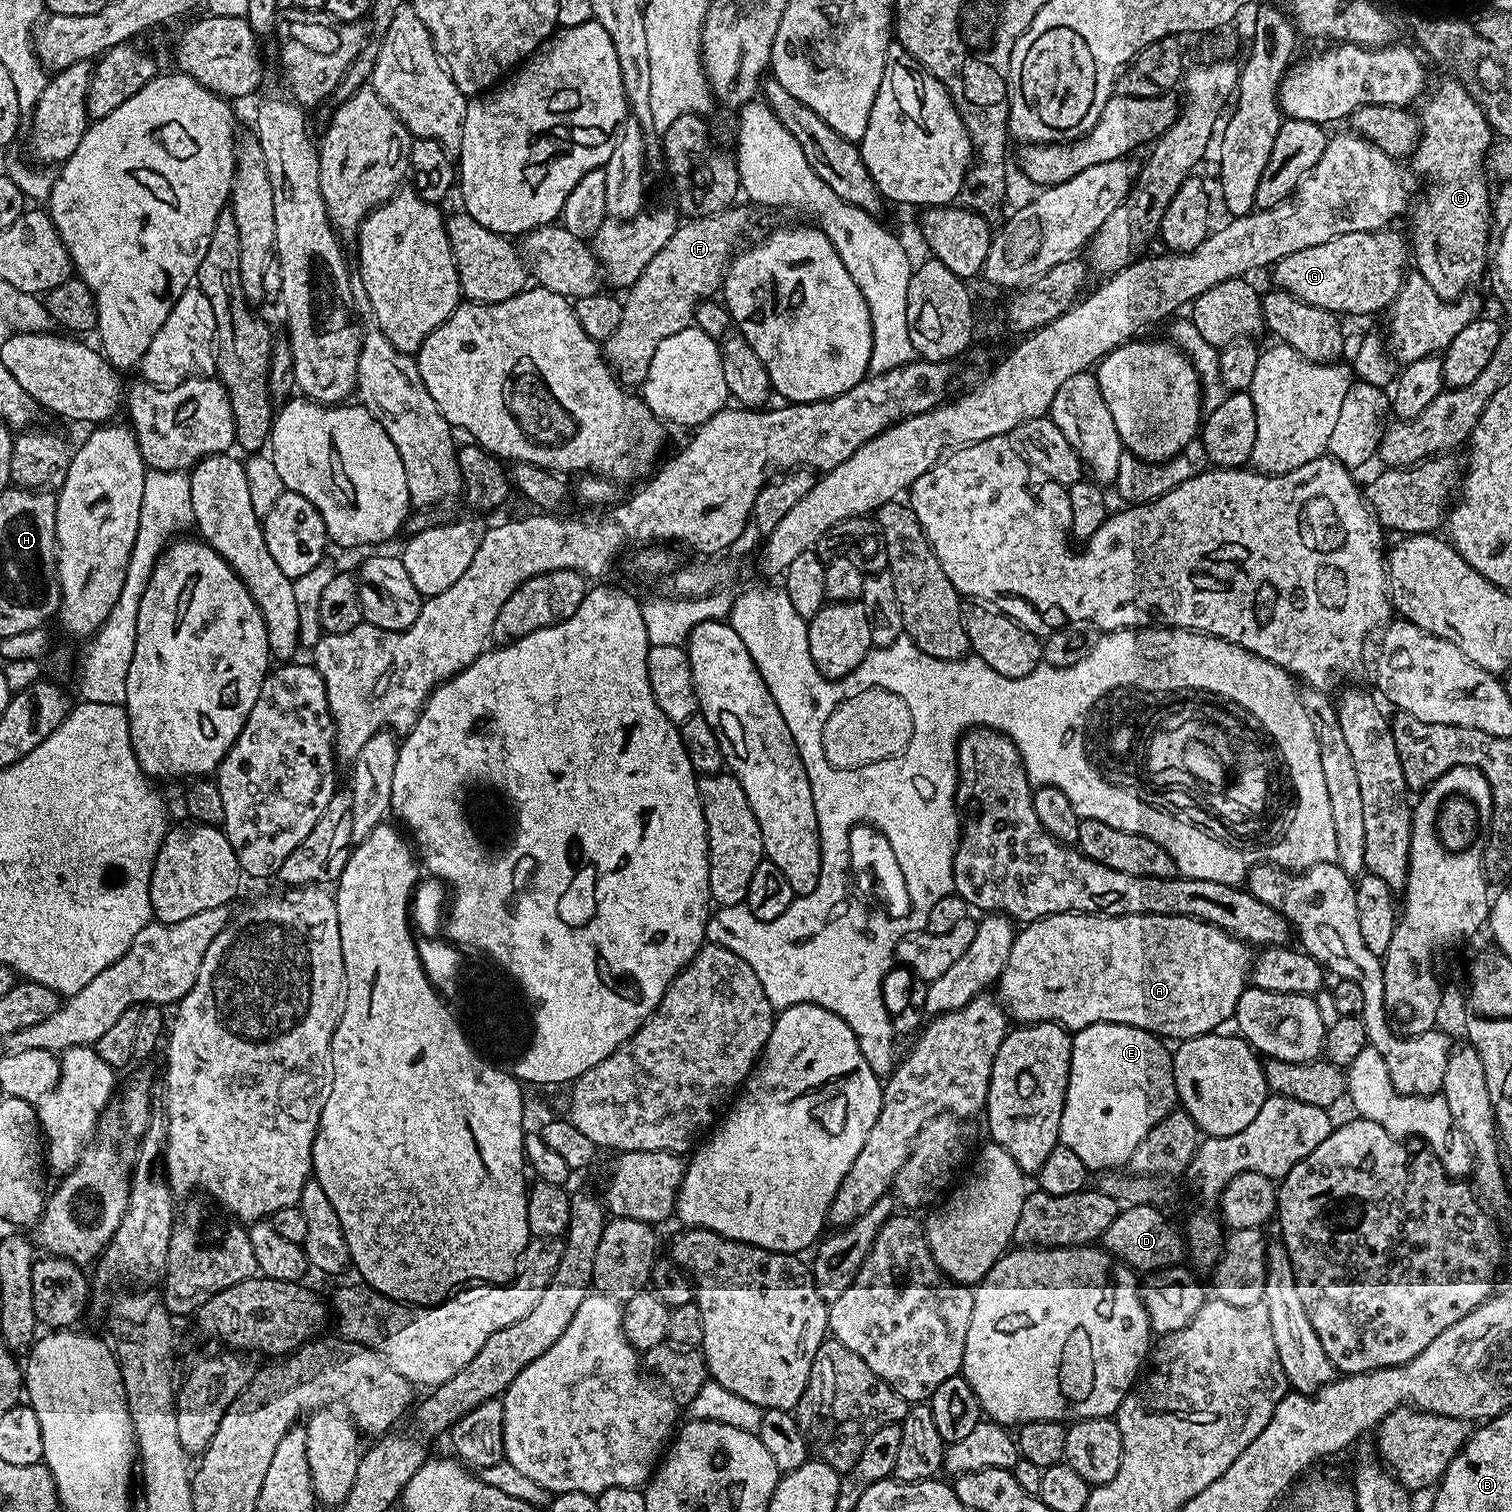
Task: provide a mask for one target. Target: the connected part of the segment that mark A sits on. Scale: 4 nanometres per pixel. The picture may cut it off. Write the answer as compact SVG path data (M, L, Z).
M1063 912L1053 916L1041 916L1038 920L1025 923L1017 931L1014 942L1010 946L1010 958L998 981L998 989L1000 988L998 999L1004 1005L1004 1010L1009 1017L1021 1025L1051 1022L1062 1024L1069 1030L1079 1030L1098 1022L1129 1024L1146 1030L1153 1036L1179 1042L1217 1031L1223 1020L1231 1021L1235 1017L1238 998L1244 993L1244 989L1249 987L1253 963L1253 949L1244 941L1226 934L1218 926L1189 916L1097 916L1090 912Z

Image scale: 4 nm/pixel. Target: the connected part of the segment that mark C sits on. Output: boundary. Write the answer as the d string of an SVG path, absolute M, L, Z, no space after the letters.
M1446 78L1436 90L1434 96L1425 104L1423 110L1419 111L1419 118L1421 123L1421 133L1419 144L1416 147L1415 154L1410 158L1410 165L1428 182L1432 184L1432 192L1426 193L1417 203L1416 201L1411 205L1408 218L1411 218L1413 227L1408 230L1408 241L1410 245L1410 254L1415 271L1426 279L1426 282L1433 287L1434 292L1438 294L1440 298L1446 301L1459 300L1461 296L1465 295L1471 288L1469 286L1474 285L1482 276L1486 262L1490 260L1490 240L1488 244L1488 236L1490 234L1490 226L1492 227L1492 221L1494 218L1494 210L1492 207L1492 193L1488 190L1488 179L1486 173L1486 161L1487 155L1491 151L1491 146L1494 142L1494 133L1489 126L1488 119L1485 118L1484 111L1481 110L1481 106L1470 93L1464 88L1460 81L1454 78Z

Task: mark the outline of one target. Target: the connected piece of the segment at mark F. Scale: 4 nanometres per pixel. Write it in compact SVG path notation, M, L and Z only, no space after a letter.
M733 206L718 214L677 223L670 242L650 258L646 270L638 274L638 282L627 289L625 296L628 297L622 300L622 322L618 322L618 330L602 344L602 351L621 384L643 385L658 346L670 335L689 328L701 300L715 297L721 291L728 265L741 247L740 239L752 228L753 209L748 208Z

